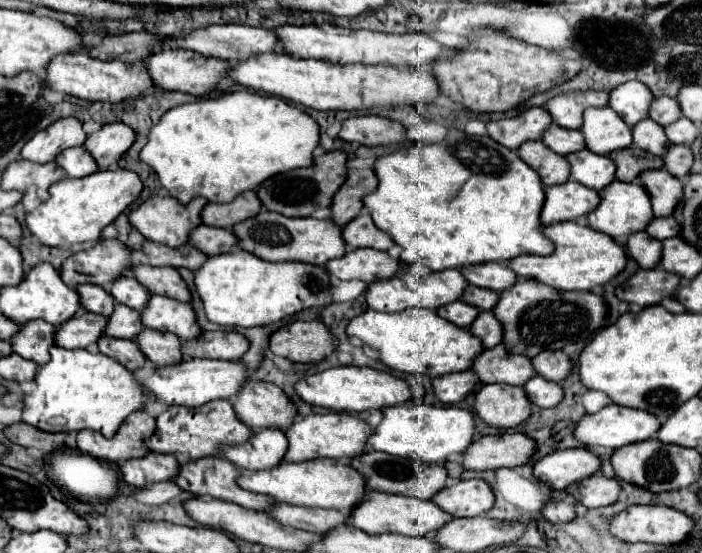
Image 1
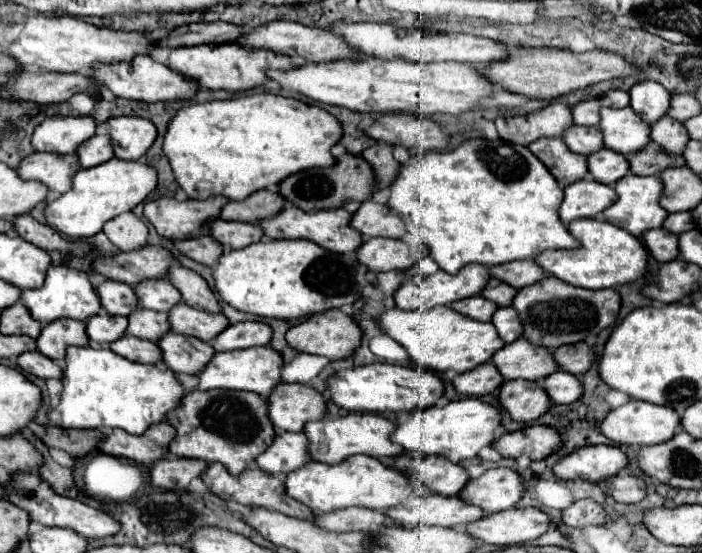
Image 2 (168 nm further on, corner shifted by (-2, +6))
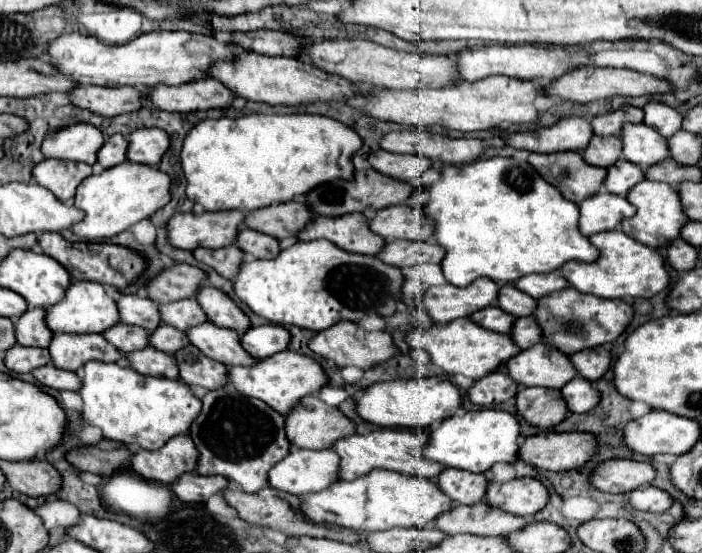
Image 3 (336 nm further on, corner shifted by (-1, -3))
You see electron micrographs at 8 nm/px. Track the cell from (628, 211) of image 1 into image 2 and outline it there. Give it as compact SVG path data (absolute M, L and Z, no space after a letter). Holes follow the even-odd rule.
M626 174L624 178L620 178L620 180L616 182L614 190L616 190L616 194L618 194L618 200L602 212L604 218L606 218L610 224L620 226L620 228L624 228L626 232L630 232L630 234L634 234L634 236L642 236L642 234L644 234L646 230L650 230L650 228L660 228L662 222L666 220L668 212L658 204L658 198L660 198L660 194L662 194L662 182L660 182L660 178L656 178L656 176L646 176L646 178L642 178L642 176Z

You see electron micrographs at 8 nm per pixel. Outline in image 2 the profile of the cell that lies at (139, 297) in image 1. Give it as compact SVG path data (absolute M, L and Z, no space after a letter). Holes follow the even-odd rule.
M142 280L132 286L142 308L168 312L174 304L180 302L180 292L168 280Z

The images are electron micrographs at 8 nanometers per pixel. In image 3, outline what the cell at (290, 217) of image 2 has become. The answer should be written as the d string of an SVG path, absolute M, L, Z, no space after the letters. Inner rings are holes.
M349 213L337 219L315 217L301 233L301 241L327 239L337 247L363 255L377 255L385 239L369 229L369 217L363 213Z

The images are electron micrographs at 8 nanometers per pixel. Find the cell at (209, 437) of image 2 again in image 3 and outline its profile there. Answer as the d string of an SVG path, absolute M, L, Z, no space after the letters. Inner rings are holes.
M235 389L209 391L203 397L201 415L193 421L189 435L201 453L197 473L223 475L241 485L245 493L261 491L267 483L269 467L279 463L291 447L285 435L285 417L273 411L267 403L241 395Z

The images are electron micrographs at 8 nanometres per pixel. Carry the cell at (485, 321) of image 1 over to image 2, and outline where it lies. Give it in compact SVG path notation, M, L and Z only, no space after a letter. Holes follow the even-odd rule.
M508 306L508 308L498 308L492 316L492 324L498 330L498 336L508 344L514 342L522 334L522 324L518 320L518 314Z

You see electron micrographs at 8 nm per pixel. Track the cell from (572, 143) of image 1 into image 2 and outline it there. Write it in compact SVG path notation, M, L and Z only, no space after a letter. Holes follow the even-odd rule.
M568 126L566 128L566 134L562 136L564 144L576 152L576 154L590 154L594 150L600 150L604 148L604 142L602 142L602 132L598 130L598 126L592 126L592 130L588 126Z

